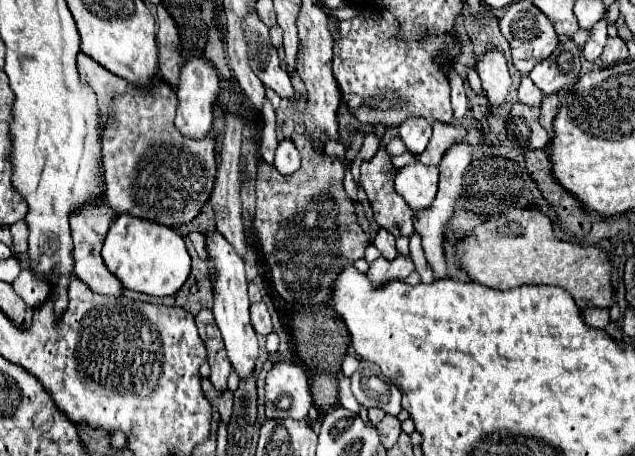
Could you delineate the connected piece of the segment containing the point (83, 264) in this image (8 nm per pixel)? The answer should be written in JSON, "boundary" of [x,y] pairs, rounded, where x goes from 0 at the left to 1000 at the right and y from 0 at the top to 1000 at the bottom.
{"boundary":[[[150,443],[134,452],[128,465],[115,469],[112,478],[112,513],[115,513],[115,561],[118,561],[118,605],[134,618],[140,627],[140,636],[146,636],[150,645],[165,645],[165,649],[181,649],[191,654],[194,645],[194,627],[191,618],[169,592],[162,566],[159,566],[159,544],[169,518],[169,504],[175,496],[178,482],[178,465],[162,447],[162,443]]]}

